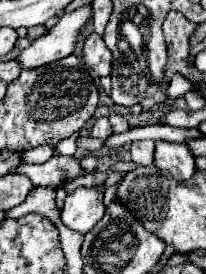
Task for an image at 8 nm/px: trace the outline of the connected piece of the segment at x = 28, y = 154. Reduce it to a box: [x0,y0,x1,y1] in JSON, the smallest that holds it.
[22,145,54,164]

